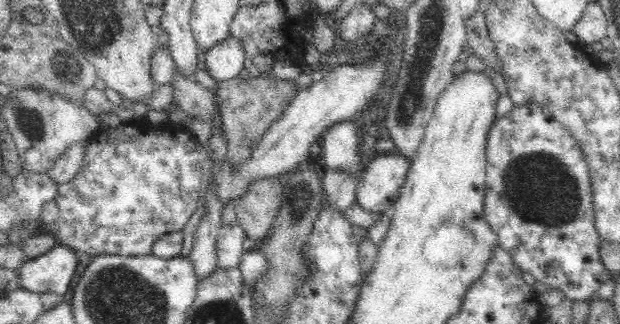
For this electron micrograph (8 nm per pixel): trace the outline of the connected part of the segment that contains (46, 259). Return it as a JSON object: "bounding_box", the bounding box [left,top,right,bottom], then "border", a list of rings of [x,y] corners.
{"bounding_box":[19,245,79,296],"border":[[[55,245],[49,252],[26,260],[19,271],[19,285],[31,292],[55,292],[59,296],[69,290],[69,282],[77,270],[79,258],[69,245]]]}

